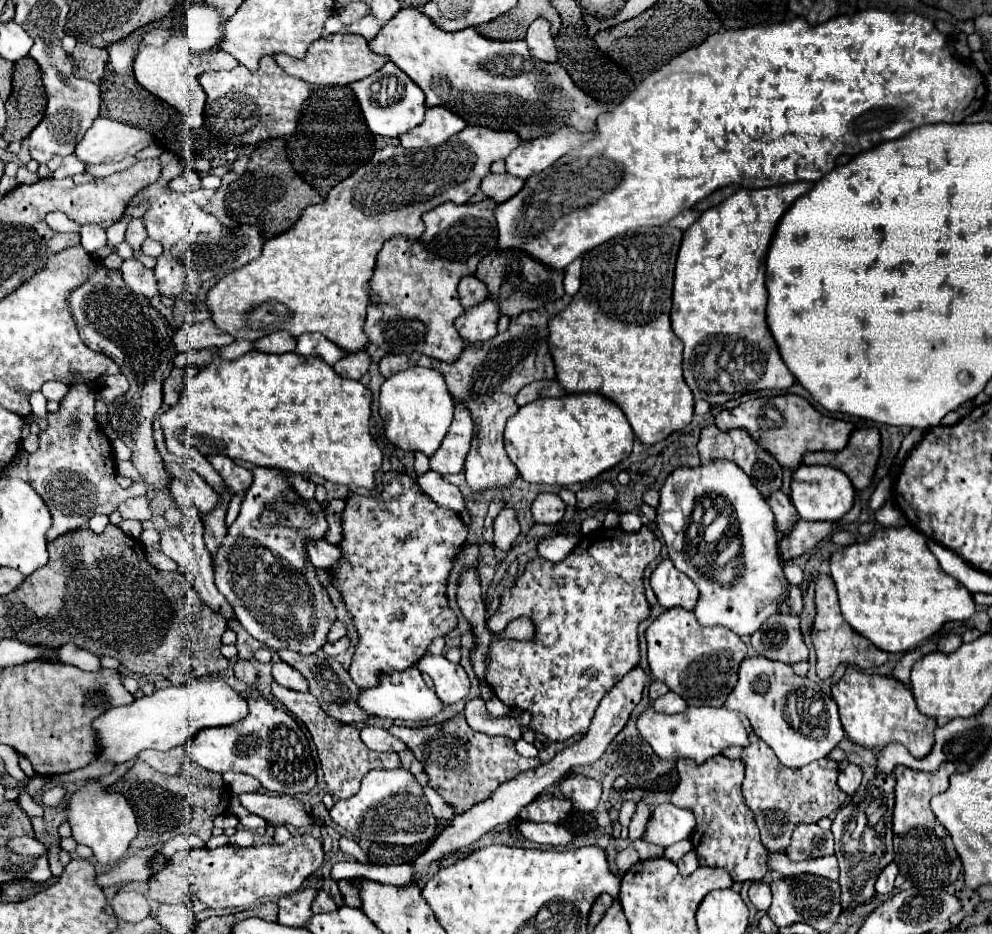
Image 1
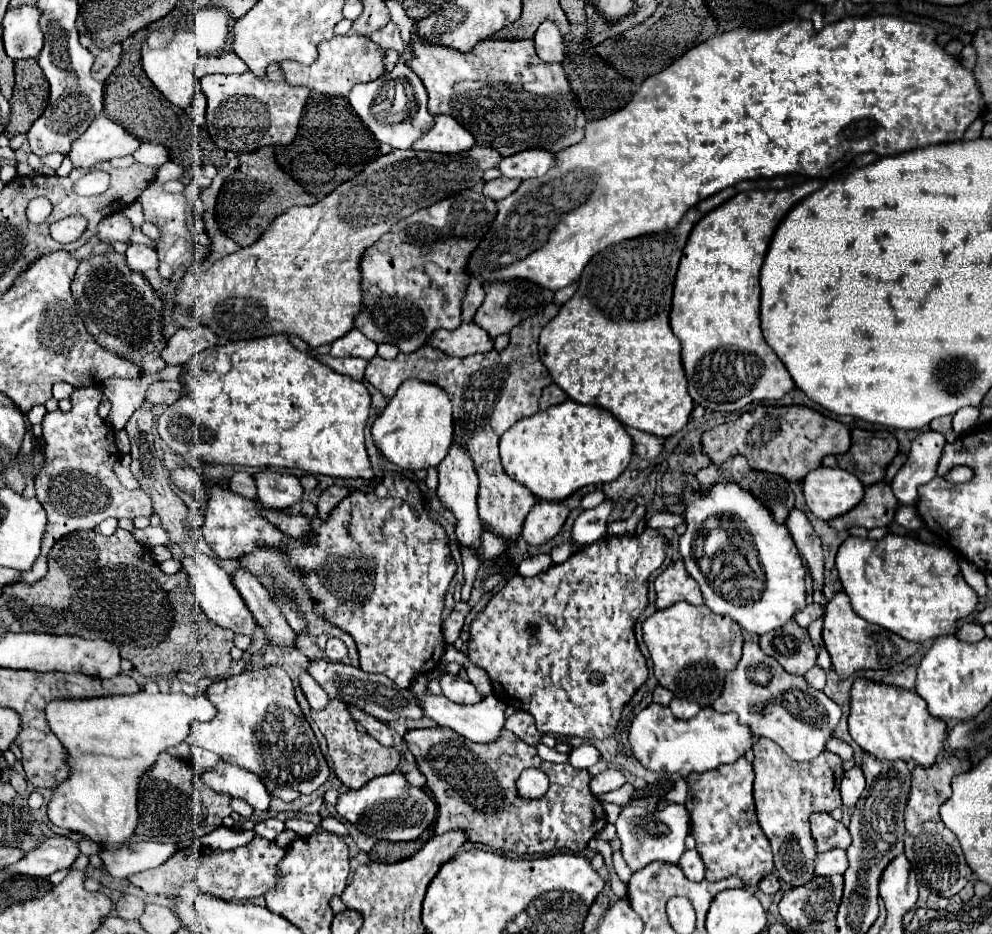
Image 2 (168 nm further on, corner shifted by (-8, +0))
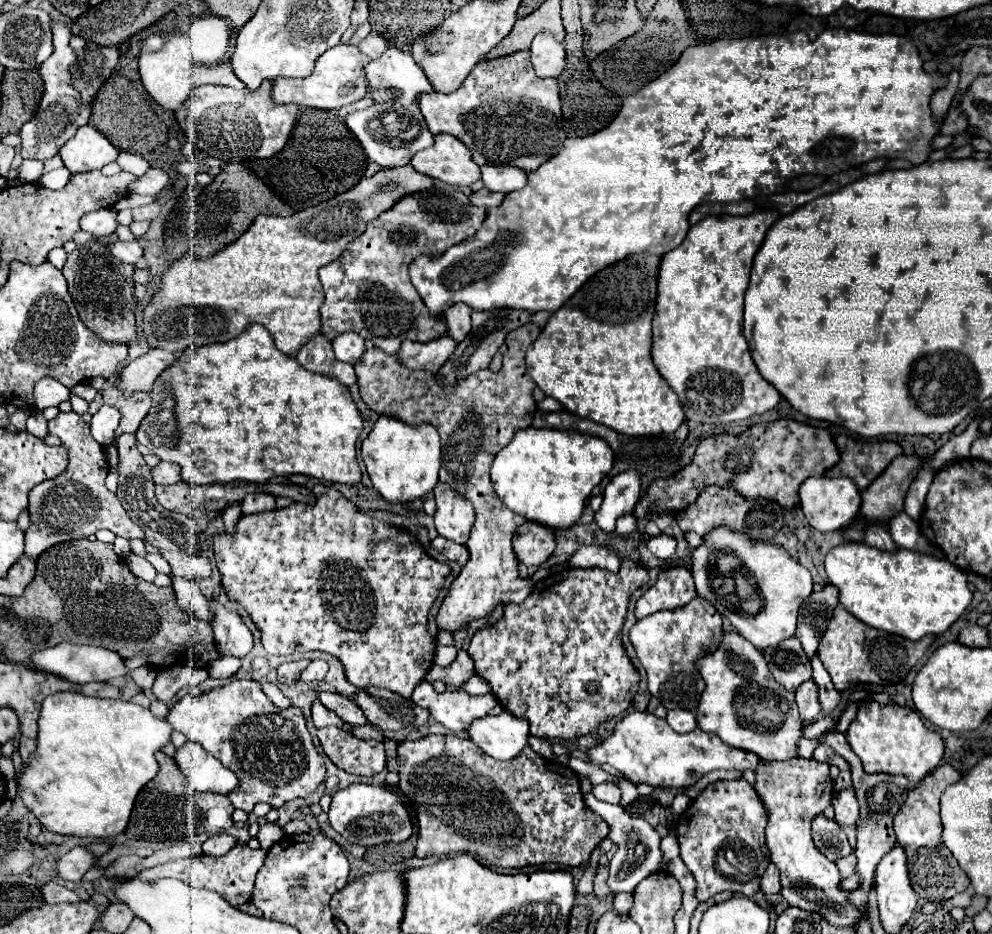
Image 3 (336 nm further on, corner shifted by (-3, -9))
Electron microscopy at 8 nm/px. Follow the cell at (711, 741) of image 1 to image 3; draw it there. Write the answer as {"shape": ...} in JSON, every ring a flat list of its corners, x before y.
{"shape":[[634,711,626,715,614,729,614,733,602,741,602,745,588,751,592,765,610,765,634,783,646,783,652,787,684,789,694,785,702,775,712,769,756,769,758,757,754,753,728,747,718,735,694,729,690,733,676,733,668,727,666,719,658,719,652,713]]}

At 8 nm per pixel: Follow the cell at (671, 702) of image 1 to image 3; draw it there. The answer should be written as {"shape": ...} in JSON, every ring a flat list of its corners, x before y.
{"shape":[[672,709,672,711,668,711,666,721,678,733,688,733,688,731,698,727,696,715,692,711,686,711,686,709]]}

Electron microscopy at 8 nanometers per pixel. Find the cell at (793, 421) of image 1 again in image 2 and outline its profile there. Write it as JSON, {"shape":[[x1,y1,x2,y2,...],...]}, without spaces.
{"shape":[[753,406,749,412,743,412,735,422,727,422,721,426,715,426,707,430,701,436,701,448,703,454,709,456,711,464,715,462,717,466,721,462,727,462,729,458,735,458,737,454,745,456,749,462,751,470,761,470,761,472,771,472,783,476,787,482,801,482,805,474,813,468,821,466,821,460,829,454,845,454,851,446,851,434,849,428,837,420,831,420,811,408,805,406]]}

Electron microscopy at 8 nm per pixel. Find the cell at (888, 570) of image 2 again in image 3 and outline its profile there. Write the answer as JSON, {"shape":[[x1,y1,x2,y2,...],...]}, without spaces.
{"shape":[[846,541,826,555,824,567,830,583,838,587,840,603,848,613,852,613,856,619,864,621,870,627,884,629,892,635,900,635,910,641,918,641,926,635,942,635,972,603,972,593,968,589,966,573,962,569,958,569,948,559,936,559,932,555,924,555,918,551,880,551,864,543]]}

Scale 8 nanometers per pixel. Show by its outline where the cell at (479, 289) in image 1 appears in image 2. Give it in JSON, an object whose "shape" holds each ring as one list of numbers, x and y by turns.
{"shape":[[471,280,465,288,465,296,463,296,463,314,461,314,461,320,463,322,471,322,473,320,473,314,477,312,477,306,481,306,485,294,483,294,483,286,477,282,477,280]]}

